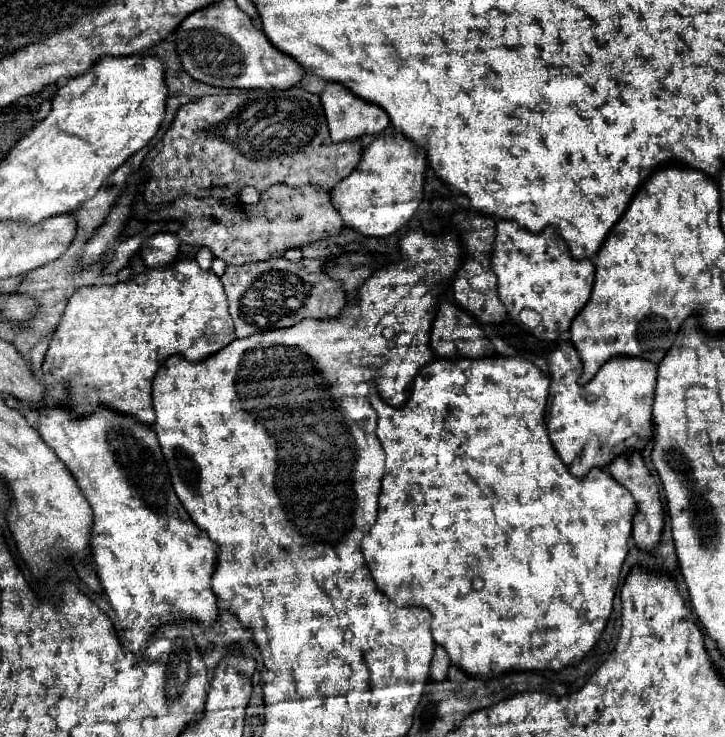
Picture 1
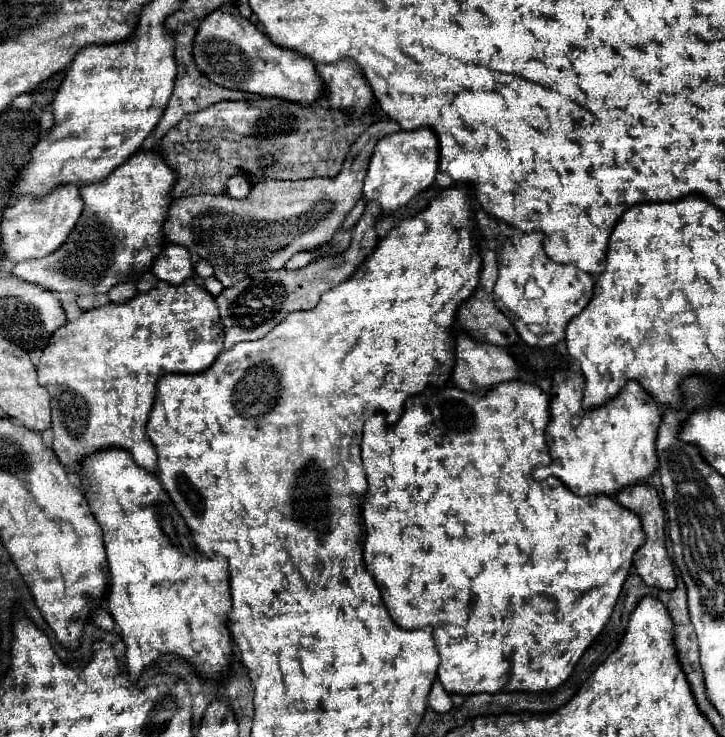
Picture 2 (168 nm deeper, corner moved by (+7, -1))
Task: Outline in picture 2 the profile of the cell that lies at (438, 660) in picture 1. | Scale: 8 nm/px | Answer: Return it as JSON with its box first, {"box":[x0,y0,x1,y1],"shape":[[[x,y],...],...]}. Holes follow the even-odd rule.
{"box":[429,680,453,716],"shape":[[[435,680],[433,688],[431,688],[431,692],[429,692],[429,708],[431,708],[433,712],[437,712],[439,716],[447,714],[447,712],[453,708],[449,694],[443,690],[443,686],[441,686],[439,680]]]}

